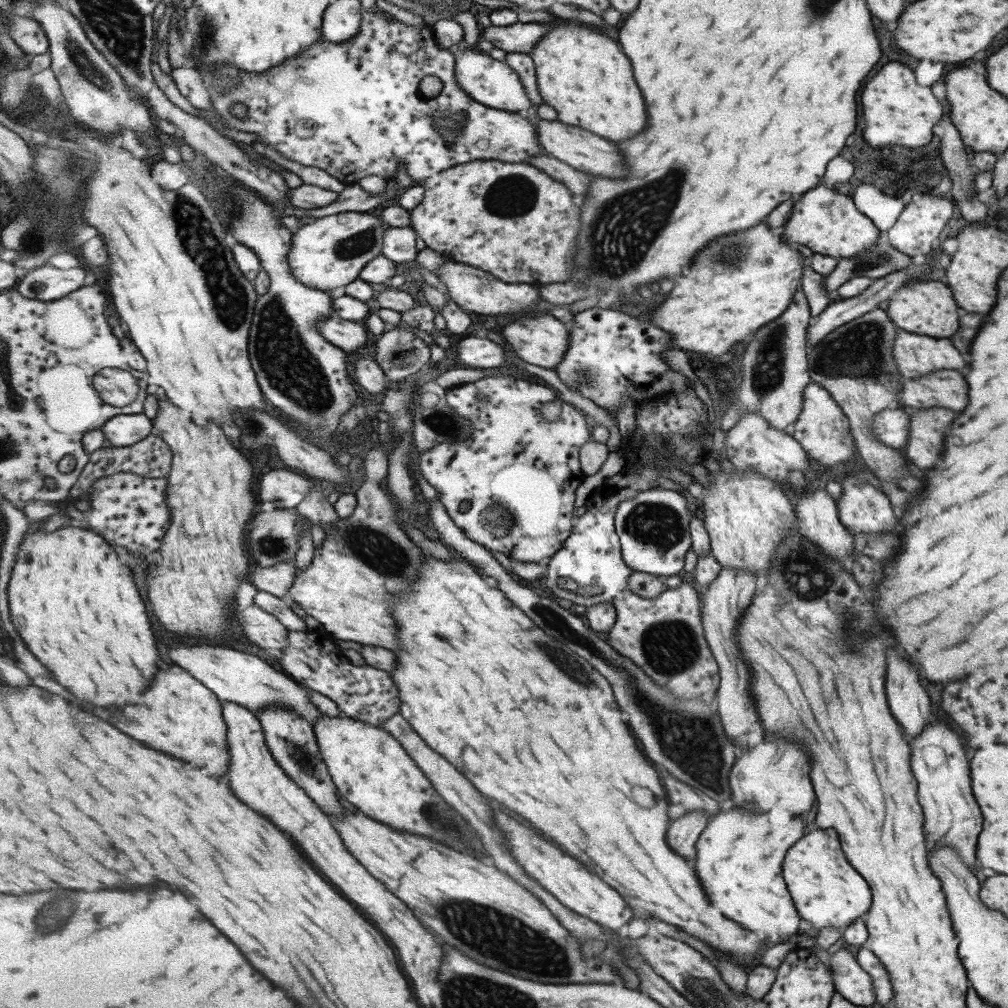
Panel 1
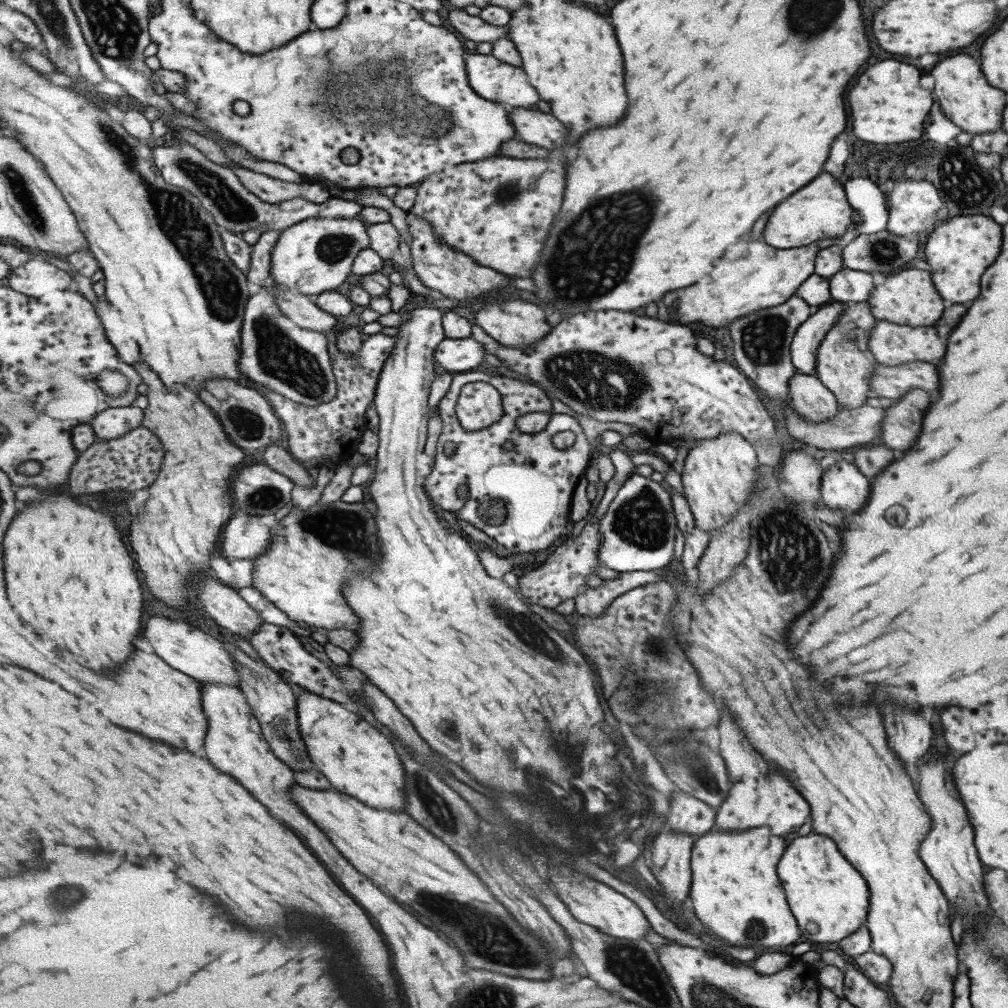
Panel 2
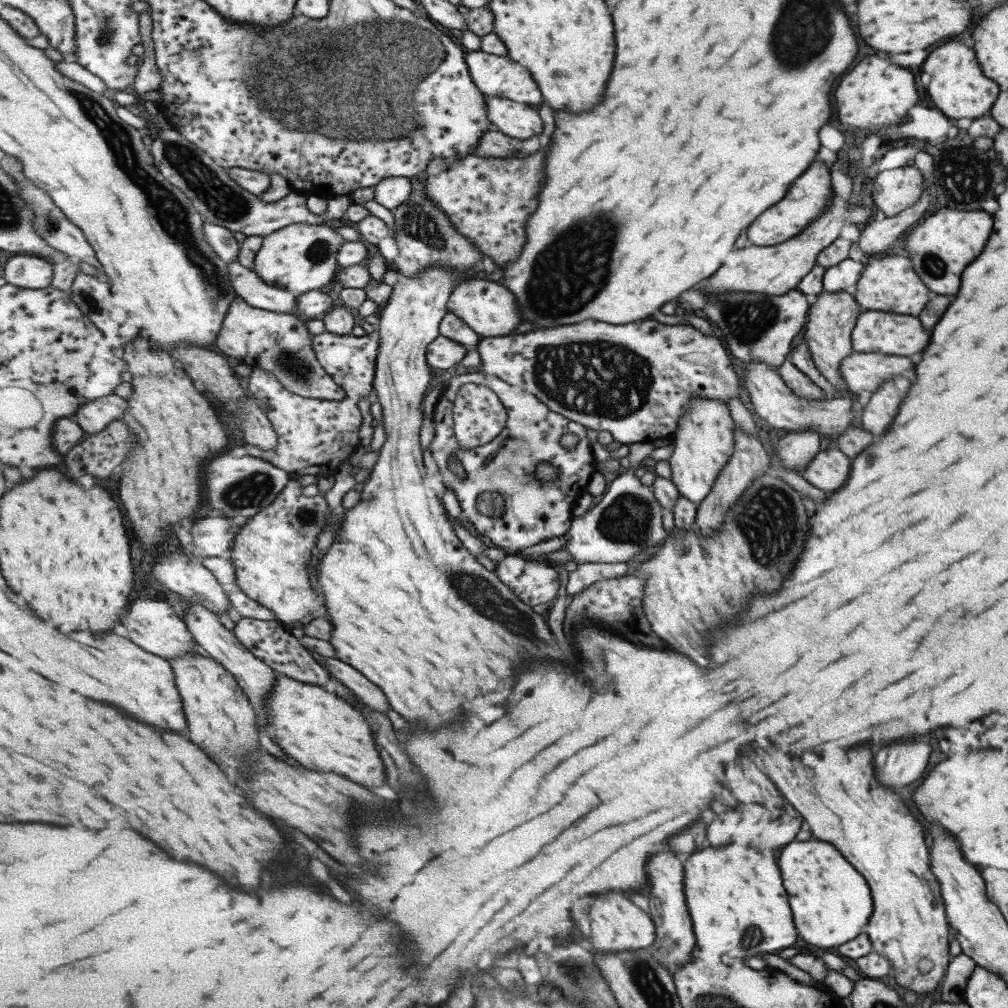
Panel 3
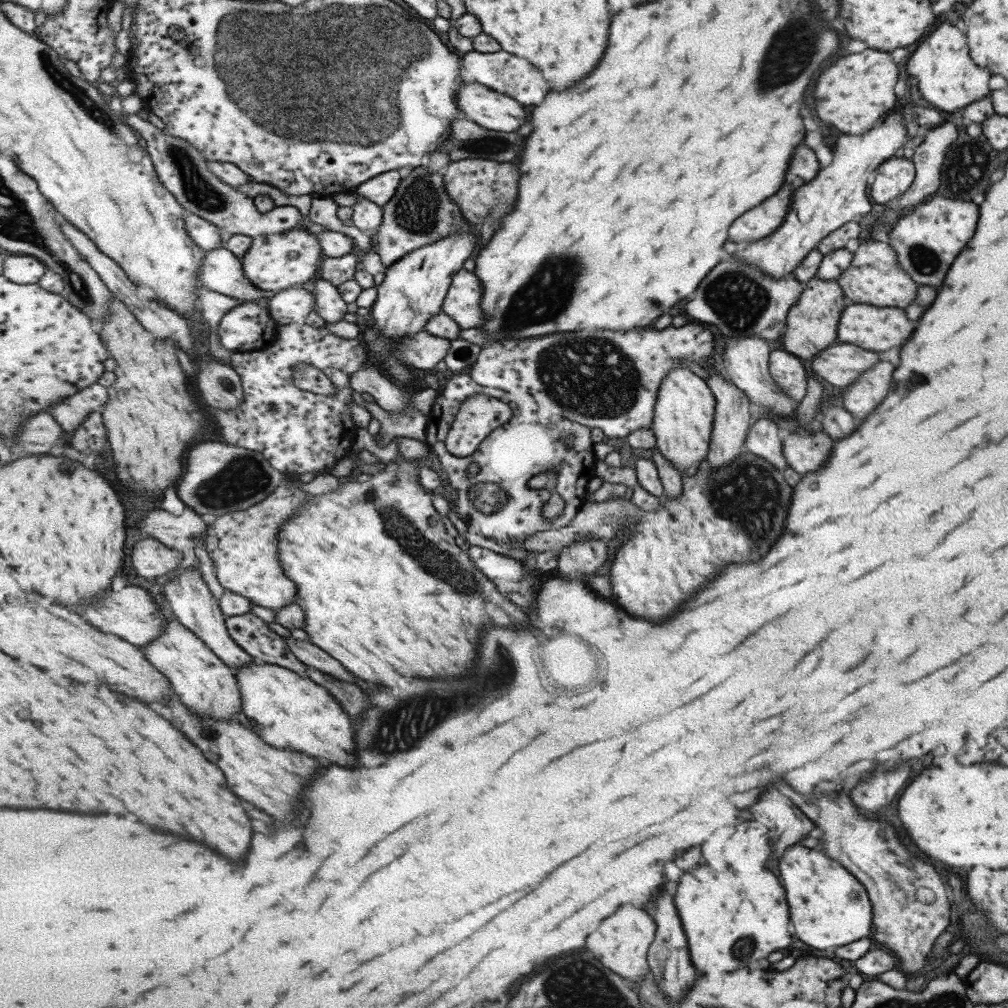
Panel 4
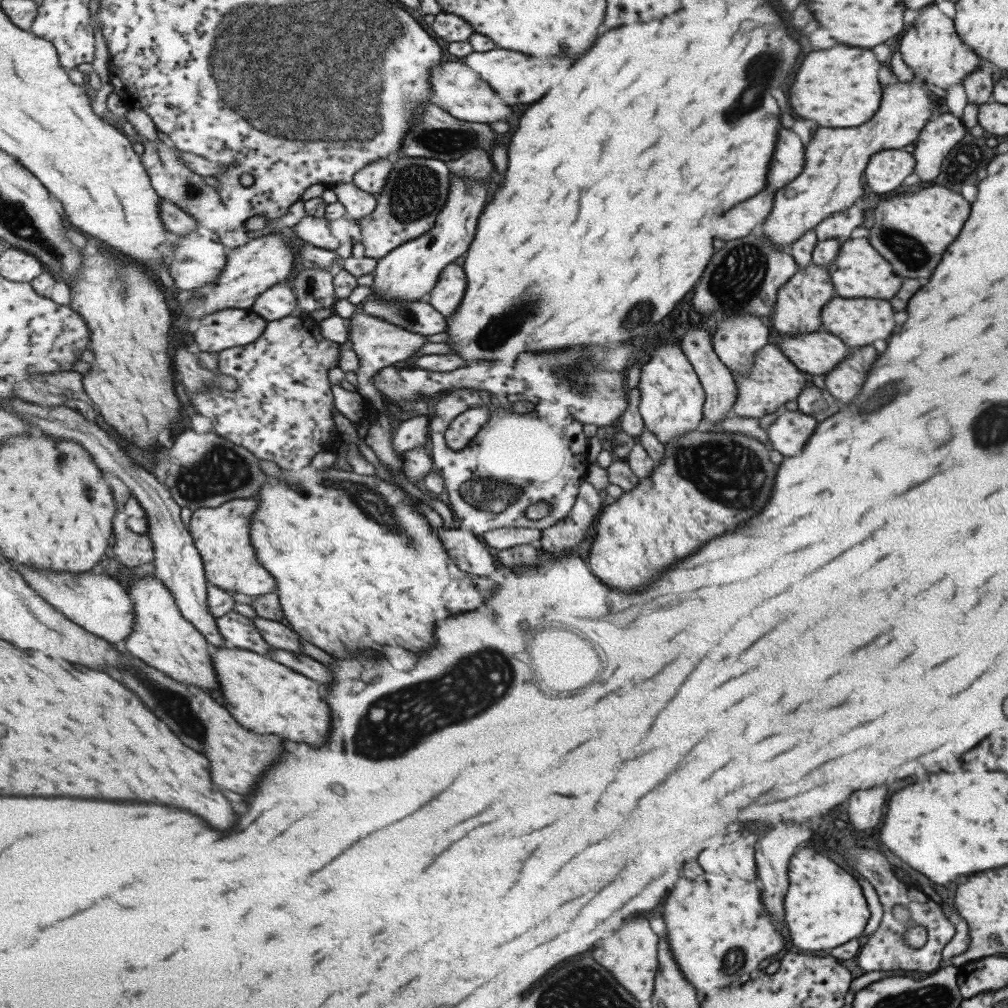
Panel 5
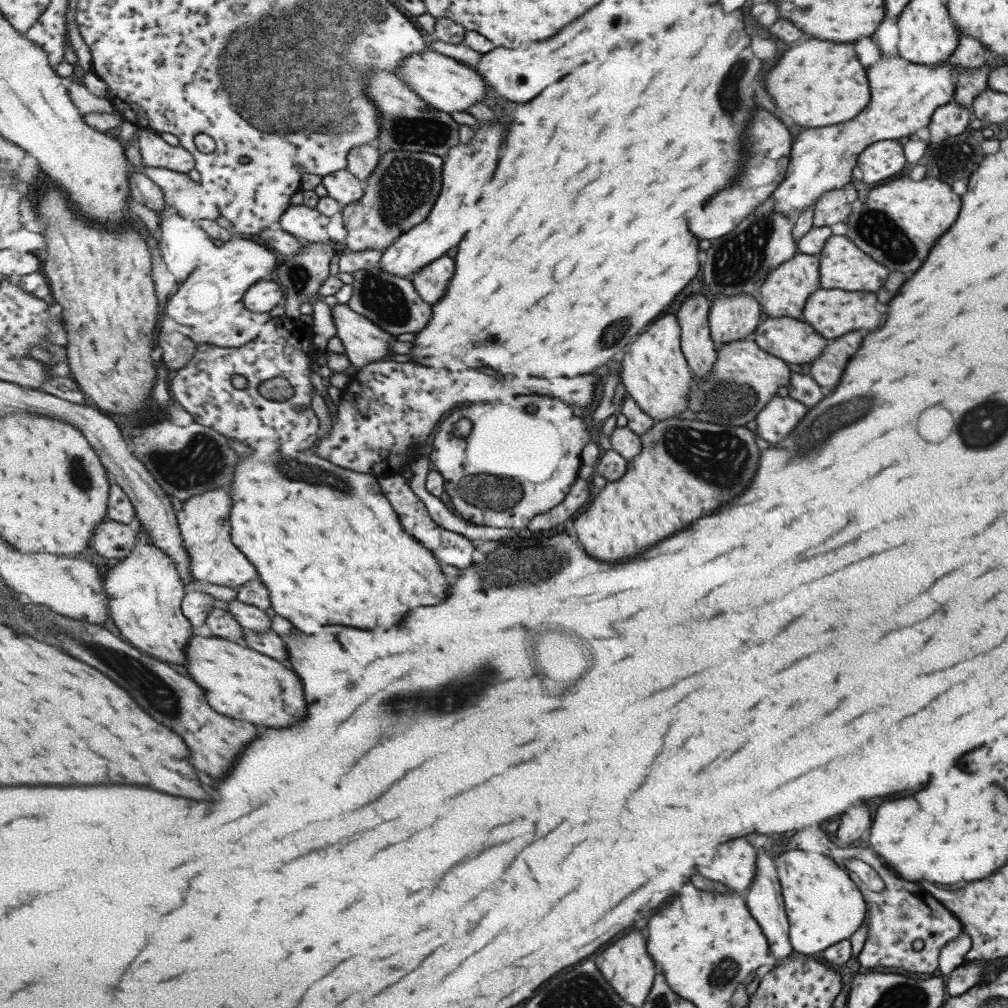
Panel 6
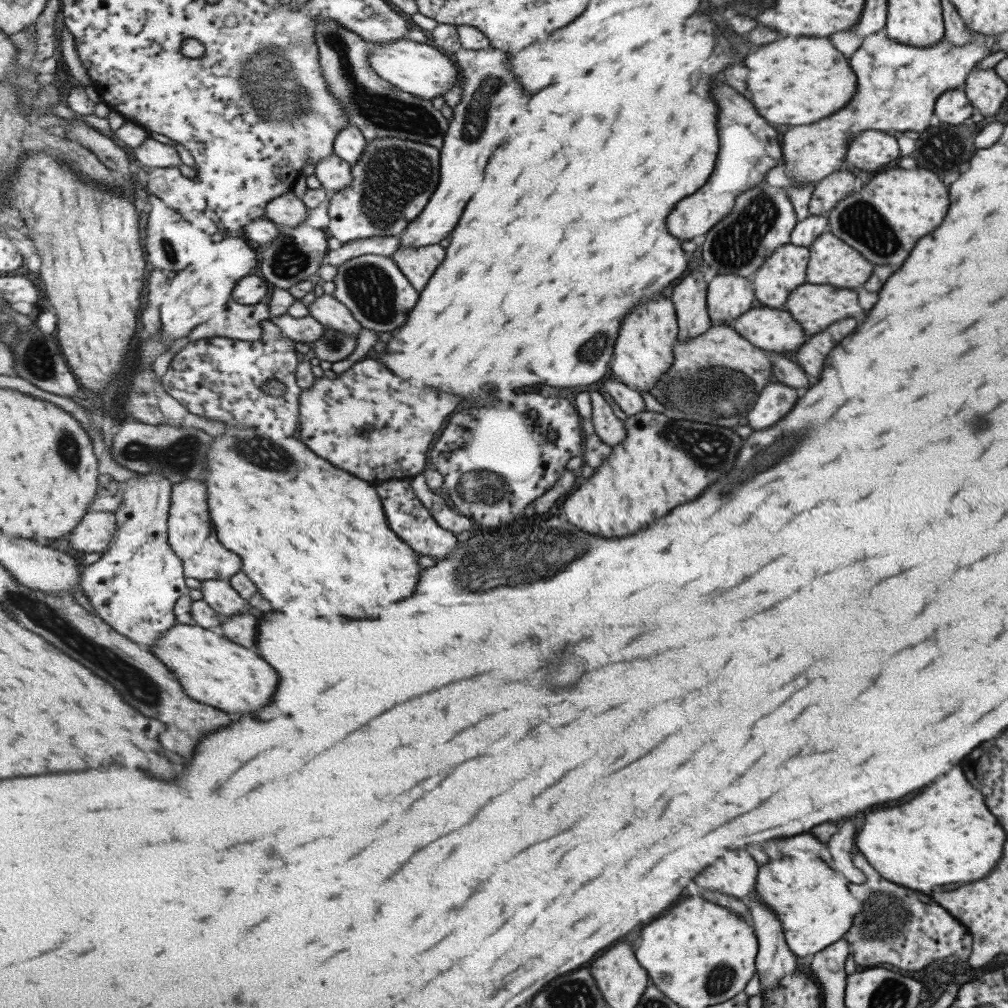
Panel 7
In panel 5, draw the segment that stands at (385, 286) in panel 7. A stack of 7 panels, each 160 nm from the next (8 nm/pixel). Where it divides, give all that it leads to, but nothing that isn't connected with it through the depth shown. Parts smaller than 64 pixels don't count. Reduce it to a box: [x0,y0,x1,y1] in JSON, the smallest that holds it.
[358,285,447,336]

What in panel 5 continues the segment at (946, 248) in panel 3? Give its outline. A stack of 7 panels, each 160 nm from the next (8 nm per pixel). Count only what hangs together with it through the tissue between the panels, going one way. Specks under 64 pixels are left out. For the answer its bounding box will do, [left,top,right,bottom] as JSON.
[867,186,969,278]

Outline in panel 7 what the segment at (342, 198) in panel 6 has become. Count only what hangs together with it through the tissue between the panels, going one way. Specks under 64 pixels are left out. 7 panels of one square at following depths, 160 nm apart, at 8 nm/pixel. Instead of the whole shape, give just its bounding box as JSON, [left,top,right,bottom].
[315,154,352,193]

